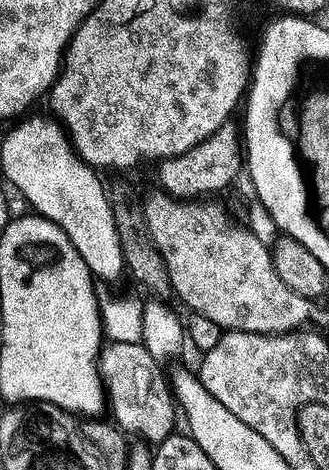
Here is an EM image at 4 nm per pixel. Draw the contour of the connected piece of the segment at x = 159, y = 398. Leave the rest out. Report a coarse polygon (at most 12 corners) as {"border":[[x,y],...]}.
{"border":[[143,343],[100,359],[111,420],[153,446],[177,432],[178,404]]}

